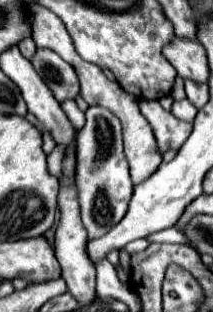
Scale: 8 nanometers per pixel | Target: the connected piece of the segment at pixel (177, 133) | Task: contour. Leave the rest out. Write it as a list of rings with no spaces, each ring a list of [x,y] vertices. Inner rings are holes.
[[[139,101],[143,117],[151,123],[159,149],[165,153],[169,149],[179,149],[191,135],[193,125],[177,119],[171,111],[165,111],[159,101]]]

